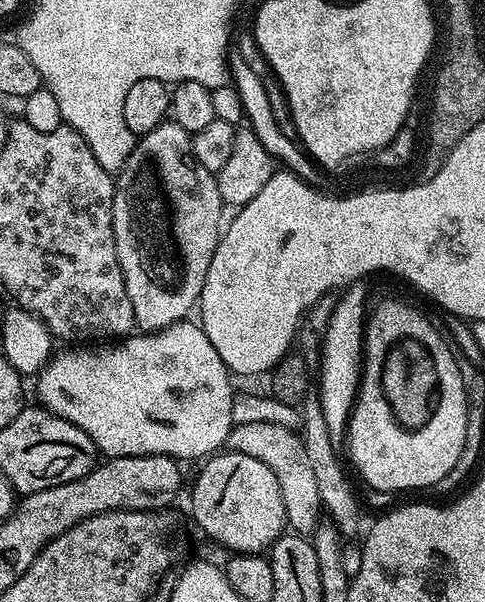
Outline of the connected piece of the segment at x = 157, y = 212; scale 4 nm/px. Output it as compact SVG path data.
M164 122L157 125L149 134L138 137L135 142L134 150L129 154L125 166L120 168L115 176L115 196L113 198L113 238L117 242L117 262L121 266L121 274L125 278L125 290L129 294L129 302L135 315L135 328L144 333L157 333L168 327L182 321L187 311L194 309L199 302L199 295L205 286L205 274L209 274L209 262L213 262L213 254L219 245L221 235L221 224L219 228L219 219L223 216L225 205L221 194L219 193L219 182L216 173L205 170L201 162L193 154L191 145L192 133L186 132L181 126L173 122Z

